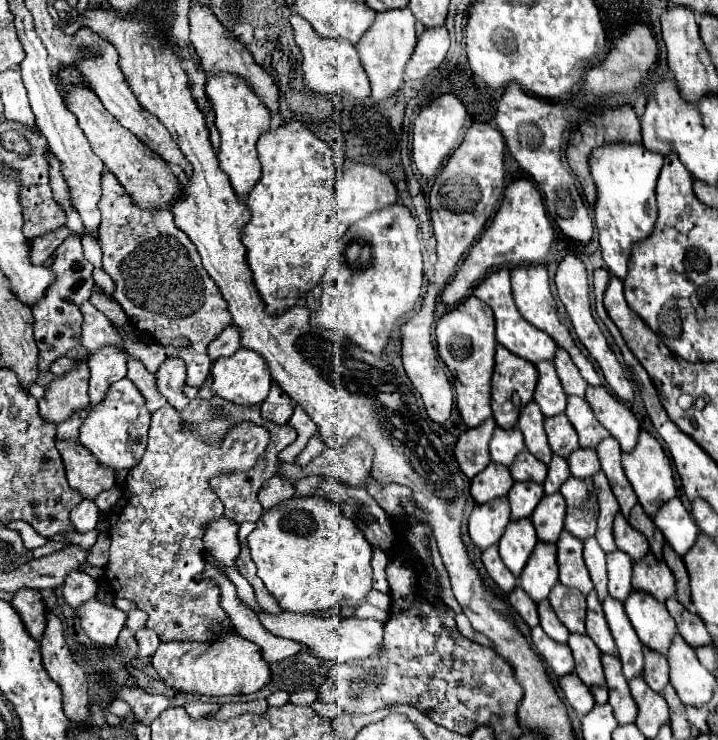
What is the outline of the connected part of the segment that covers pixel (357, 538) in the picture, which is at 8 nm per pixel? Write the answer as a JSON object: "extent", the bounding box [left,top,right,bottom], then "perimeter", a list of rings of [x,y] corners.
{"extent":[248,497,372,613],"perimeter":[[[290,497],[278,507],[264,511],[256,521],[254,531],[248,535],[248,547],[252,561],[258,567],[258,577],[286,611],[306,613],[326,611],[330,607],[356,607],[372,589],[372,547],[356,523],[344,517],[334,503],[328,503],[328,499]]]}

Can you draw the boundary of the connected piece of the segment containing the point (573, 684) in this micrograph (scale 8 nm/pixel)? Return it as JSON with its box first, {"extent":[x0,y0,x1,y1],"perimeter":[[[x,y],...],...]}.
{"extent":[560,673,594,715],"perimeter":[[[576,673],[564,675],[564,677],[560,679],[560,687],[562,687],[562,691],[564,691],[566,701],[570,703],[570,707],[572,707],[578,715],[586,715],[588,711],[592,711],[592,707],[594,707],[592,693],[590,693],[590,689],[578,679]]]}

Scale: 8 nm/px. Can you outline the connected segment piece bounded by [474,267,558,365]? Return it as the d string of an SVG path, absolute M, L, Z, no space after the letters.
M504 267L500 271L494 271L492 275L488 275L476 289L474 295L478 299L482 299L492 311L494 311L494 319L496 319L496 341L506 347L510 353L530 361L530 363L540 363L540 361L554 361L556 357L556 343L540 329L532 327L516 309L514 299L512 299L512 291L510 291L510 271Z

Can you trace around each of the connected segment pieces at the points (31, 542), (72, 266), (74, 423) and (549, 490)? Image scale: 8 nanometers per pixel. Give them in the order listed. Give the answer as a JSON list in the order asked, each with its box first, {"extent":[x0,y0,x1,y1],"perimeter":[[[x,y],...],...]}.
[{"extent":[6,521,46,551],"perimeter":[[[12,521],[12,523],[6,523],[6,527],[8,527],[8,529],[16,529],[16,531],[20,531],[22,541],[24,541],[26,549],[30,549],[30,551],[46,543],[46,537],[42,537],[36,529],[32,529],[32,527],[30,527],[28,523],[24,523],[24,521]]]},{"extent":[32,235,94,369],"perimeter":[[[70,235],[62,241],[62,245],[52,255],[52,271],[56,273],[56,281],[50,285],[46,297],[32,307],[34,313],[34,337],[40,349],[40,359],[46,363],[46,369],[62,357],[74,355],[80,349],[80,333],[82,333],[82,315],[80,303],[84,303],[94,287],[92,279],[92,263],[88,263],[82,255],[82,243],[78,235]]]},{"extent":[58,409,88,441],"perimeter":[[[80,409],[68,421],[58,425],[58,441],[68,441],[68,439],[78,441],[78,429],[86,417],[88,417],[88,409]]]},{"extent":[544,455,570,495],"perimeter":[[[554,455],[554,457],[552,457],[552,463],[550,463],[550,467],[548,467],[548,477],[546,477],[546,481],[544,481],[544,493],[546,493],[546,495],[558,493],[560,487],[562,487],[562,483],[564,483],[568,477],[570,477],[570,469],[568,469],[566,459]]]}]

